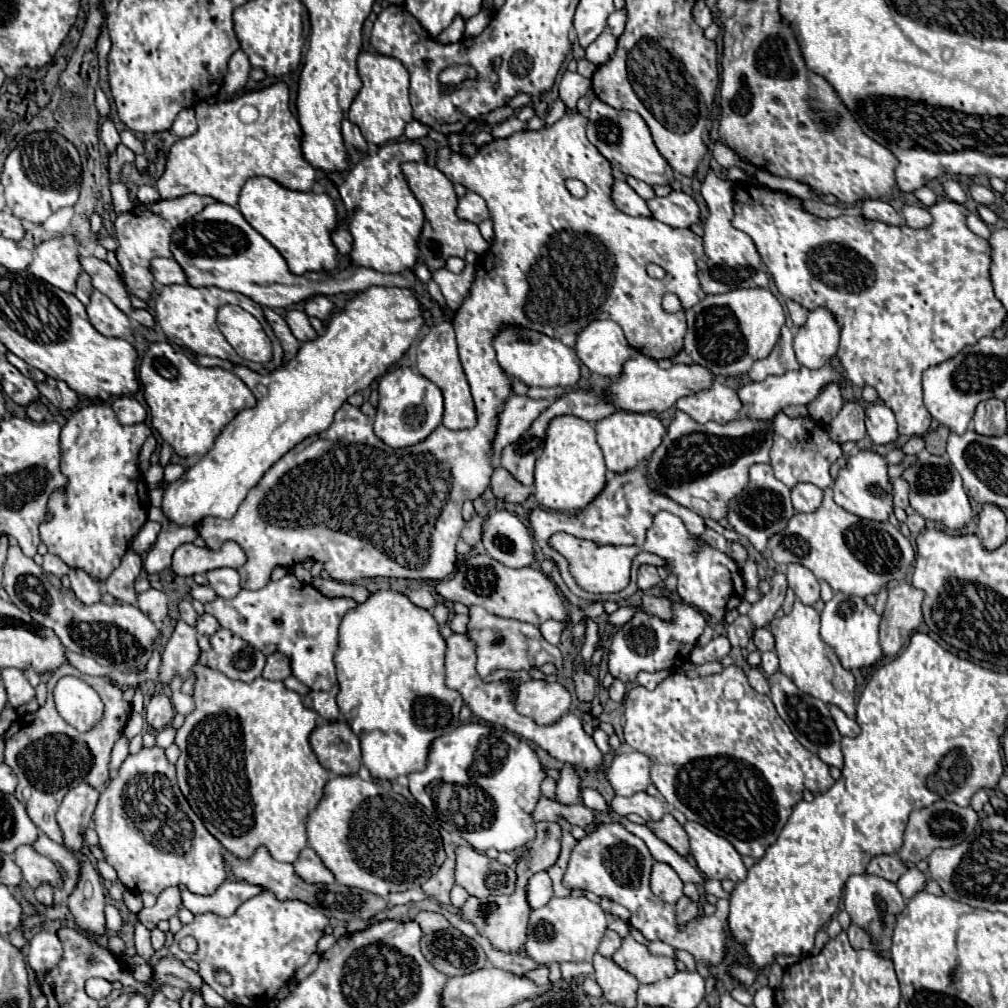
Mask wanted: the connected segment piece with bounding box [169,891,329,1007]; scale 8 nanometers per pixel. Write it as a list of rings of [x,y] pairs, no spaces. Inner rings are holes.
[[[263,891],[257,897],[245,901],[231,917],[221,917],[213,913],[195,915],[189,925],[183,925],[175,933],[175,941],[169,953],[181,961],[193,959],[199,963],[199,975],[207,985],[211,985],[221,997],[233,1005],[261,1007],[271,1001],[281,987],[285,987],[295,971],[307,963],[307,959],[317,951],[317,941],[323,935],[329,919],[301,901],[281,901],[271,891]],[[193,935],[199,943],[197,953],[183,953],[179,949],[179,939]],[[215,971],[227,971],[233,979],[229,987],[215,981]]]

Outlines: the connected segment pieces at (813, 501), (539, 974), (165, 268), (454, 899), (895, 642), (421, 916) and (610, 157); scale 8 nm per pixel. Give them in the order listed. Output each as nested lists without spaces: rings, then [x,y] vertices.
[[[797,483],[791,489],[793,507],[797,511],[801,511],[801,513],[815,511],[821,505],[821,499],[823,499],[823,491],[817,485],[813,485],[813,483]]]
[[[540,964],[538,968],[526,973],[524,976],[532,979],[538,985],[544,985],[548,982],[548,968],[547,966]]]
[[[161,257],[153,259],[151,273],[155,281],[161,285],[173,285],[173,283],[185,285],[185,273],[181,271],[181,267],[177,267],[175,259],[161,259]]]
[[[455,885],[453,891],[451,891],[451,905],[453,905],[455,909],[459,909],[467,899],[469,899],[469,893],[467,893],[463,887]]]
[[[905,581],[889,589],[889,599],[879,629],[879,639],[885,655],[895,657],[905,645],[907,633],[911,633],[907,629],[921,625],[923,597],[925,597],[923,591],[917,591],[917,587]]]
[[[419,911],[415,915],[415,921],[421,925],[423,933],[433,933],[449,927],[449,921],[441,913],[433,913],[433,911]]]
[[[593,97],[589,107],[589,125],[587,125],[587,139],[595,145],[595,149],[621,173],[633,175],[635,179],[641,179],[649,185],[665,185],[673,181],[673,169],[667,165],[667,161],[657,151],[649,127],[645,125],[643,117],[633,111],[617,111],[609,107],[607,103],[601,103],[601,99]]]

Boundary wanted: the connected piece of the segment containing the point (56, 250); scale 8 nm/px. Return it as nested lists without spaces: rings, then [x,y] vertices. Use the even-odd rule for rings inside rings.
[[[71,235],[43,241],[33,249],[33,261],[27,267],[31,275],[45,279],[53,287],[67,293],[75,291],[75,281],[81,273],[77,241]]]

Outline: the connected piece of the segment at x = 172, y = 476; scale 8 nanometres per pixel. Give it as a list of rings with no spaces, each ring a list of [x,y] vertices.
[[[167,465],[165,467],[165,481],[167,483],[173,483],[173,481],[177,481],[177,479],[181,479],[183,477],[183,473],[187,471],[187,467],[185,465]]]

